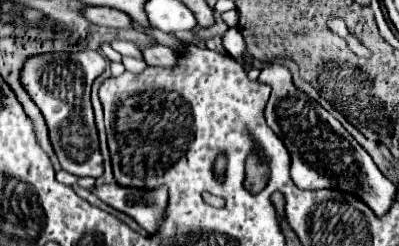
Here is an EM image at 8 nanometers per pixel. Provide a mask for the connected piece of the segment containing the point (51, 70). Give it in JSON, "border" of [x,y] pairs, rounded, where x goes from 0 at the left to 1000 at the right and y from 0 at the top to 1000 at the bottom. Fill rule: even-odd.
{"border":[[[201,207],[201,215],[120,215],[120,224],[80,232],[65,248],[65,264],[55,280],[55,346],[70,362],[75,394],[110,459],[110,484],[115,484],[120,533],[125,533],[125,565],[130,565],[130,598],[145,630],[145,654],[160,695],[170,695],[190,720],[221,711],[221,720],[246,728],[261,703],[261,646],[256,646],[251,589],[246,589],[246,533],[241,533],[236,451],[231,451],[231,419],[226,419],[226,362],[231,362],[236,321],[246,305],[256,305],[266,272],[271,272],[271,256],[246,207]]]}

